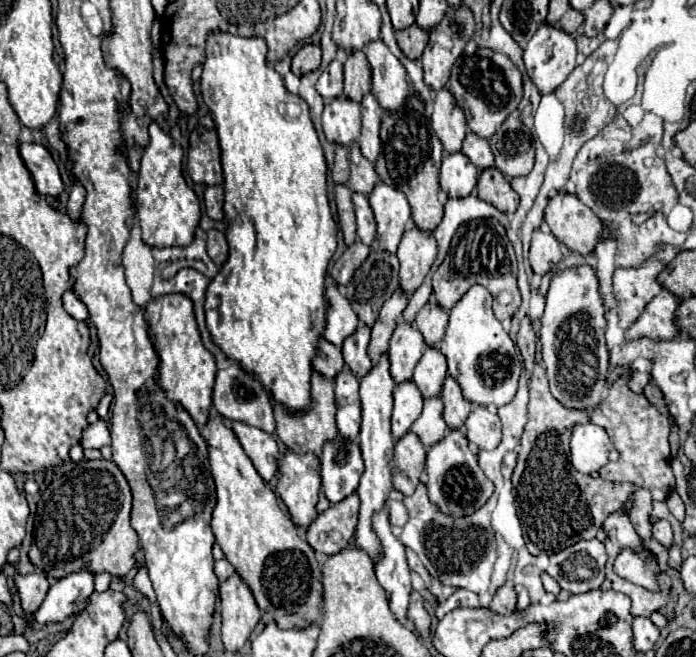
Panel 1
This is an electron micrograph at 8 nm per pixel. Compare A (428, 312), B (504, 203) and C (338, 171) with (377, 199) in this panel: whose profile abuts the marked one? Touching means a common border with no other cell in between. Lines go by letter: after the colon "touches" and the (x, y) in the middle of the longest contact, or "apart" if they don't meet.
A: apart
B: apart
C: apart

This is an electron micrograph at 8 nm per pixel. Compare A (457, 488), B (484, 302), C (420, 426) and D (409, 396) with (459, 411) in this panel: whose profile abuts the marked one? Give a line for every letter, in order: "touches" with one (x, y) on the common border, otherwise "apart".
A: touches (455, 428)
B: touches (461, 390)
C: touches (443, 411)
D: apart

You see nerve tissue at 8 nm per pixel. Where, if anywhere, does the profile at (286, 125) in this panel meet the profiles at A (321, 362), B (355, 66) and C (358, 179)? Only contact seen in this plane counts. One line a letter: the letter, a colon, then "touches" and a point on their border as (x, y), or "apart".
A: touches (315, 354)
B: apart
C: apart

